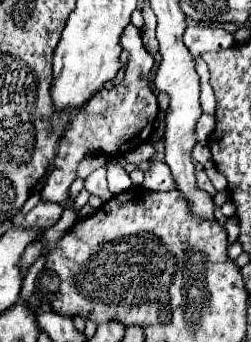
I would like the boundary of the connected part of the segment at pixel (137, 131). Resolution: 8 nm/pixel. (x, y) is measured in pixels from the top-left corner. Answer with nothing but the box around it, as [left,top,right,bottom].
[41,24,159,206]

